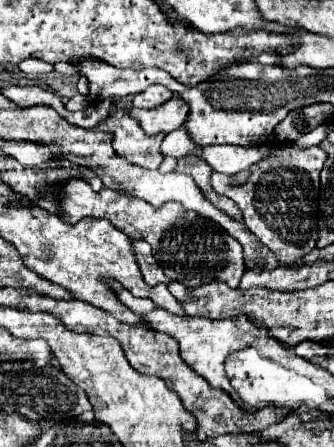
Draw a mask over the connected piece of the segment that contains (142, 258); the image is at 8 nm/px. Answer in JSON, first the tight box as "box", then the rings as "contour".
{"box":[133,241,163,285],"contour":[[[133,241],[133,253],[135,253],[135,261],[141,269],[141,275],[145,279],[147,285],[159,285],[163,283],[163,269],[157,265],[157,261],[153,259],[151,251],[149,251],[149,243],[147,241]]]}

